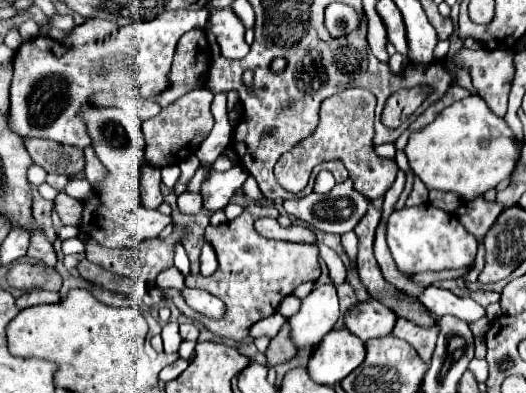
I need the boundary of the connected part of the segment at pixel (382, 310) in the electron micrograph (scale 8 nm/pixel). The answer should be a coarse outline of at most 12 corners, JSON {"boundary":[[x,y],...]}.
{"boundary":[[379,301],[357,303],[345,327],[361,341],[389,335],[397,315]]}

